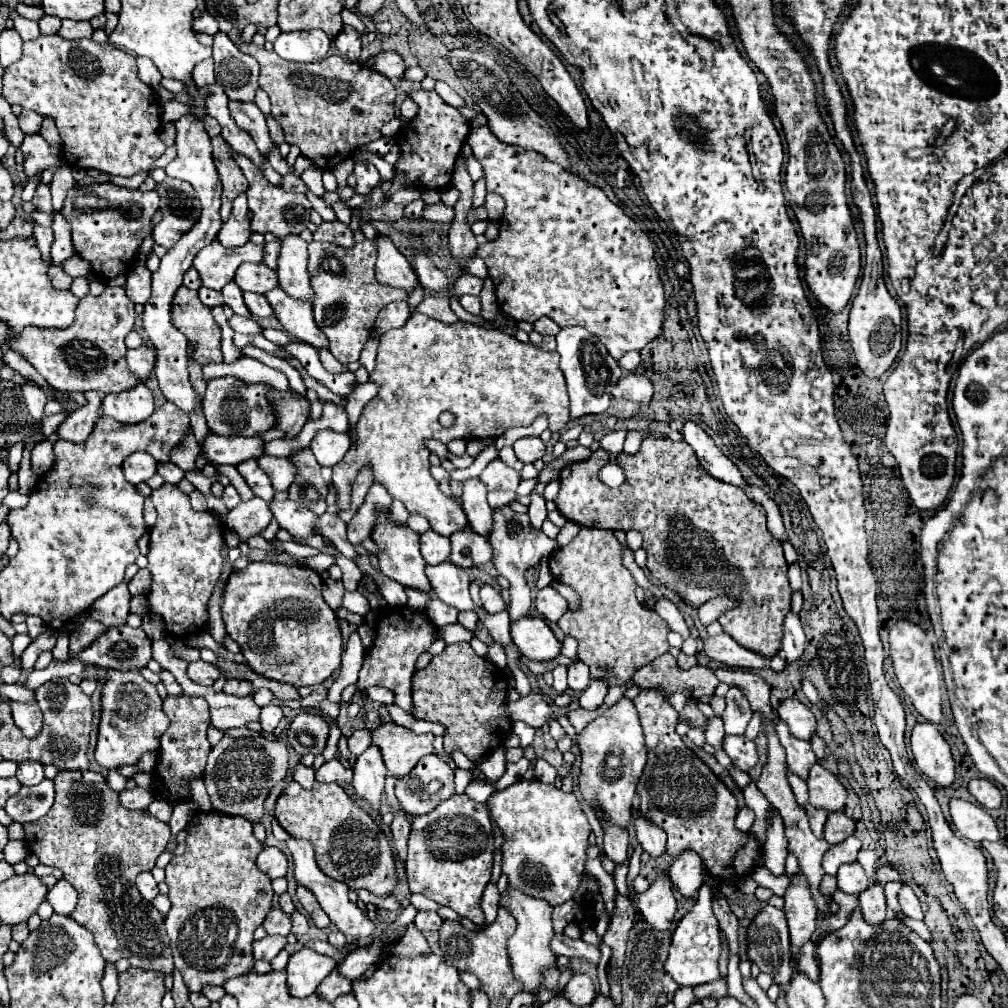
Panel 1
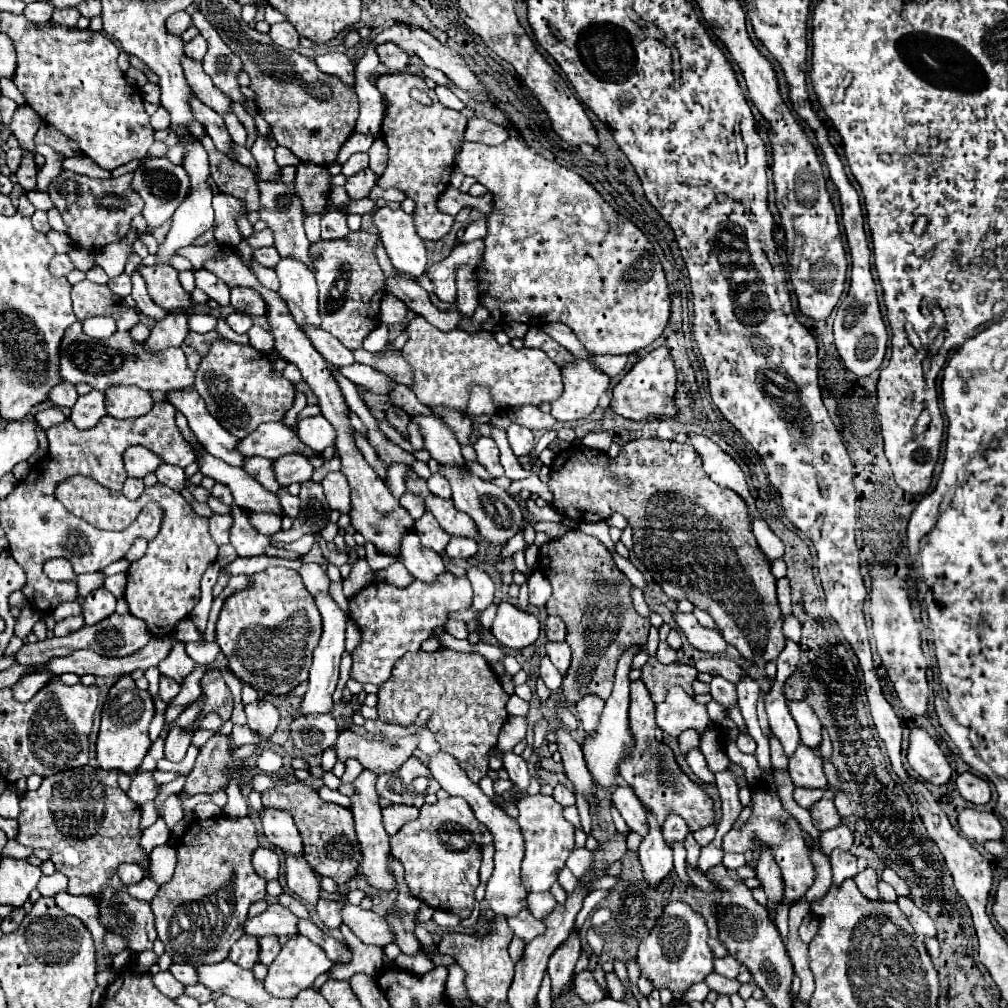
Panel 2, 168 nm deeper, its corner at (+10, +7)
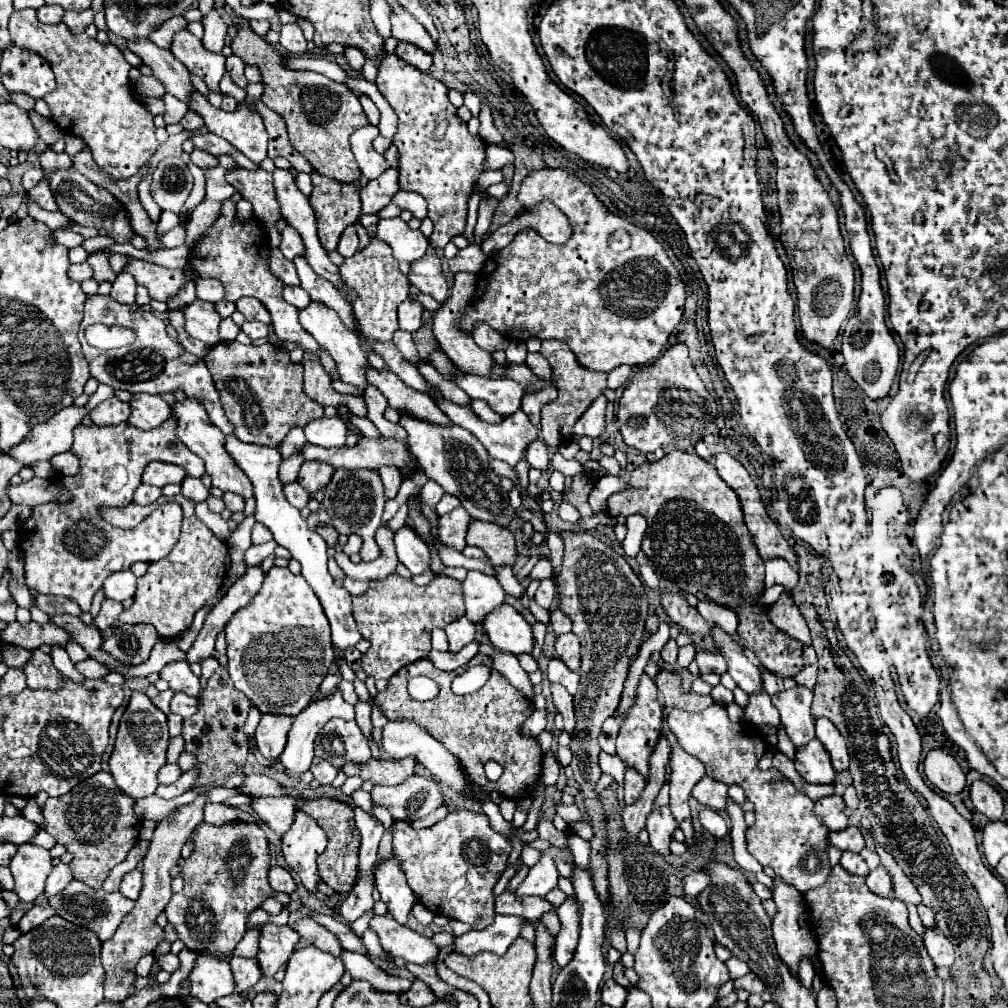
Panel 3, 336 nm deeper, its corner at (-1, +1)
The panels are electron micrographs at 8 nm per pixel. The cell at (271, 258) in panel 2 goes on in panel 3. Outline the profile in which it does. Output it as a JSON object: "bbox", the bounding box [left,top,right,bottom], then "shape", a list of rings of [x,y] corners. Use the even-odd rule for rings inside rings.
{"bbox":[269,249,299,285],"shape":[[[271,249],[269,267],[271,267],[271,271],[273,271],[285,285],[299,285],[299,279],[297,279],[297,271],[295,271],[293,261],[285,259],[279,249]]]}

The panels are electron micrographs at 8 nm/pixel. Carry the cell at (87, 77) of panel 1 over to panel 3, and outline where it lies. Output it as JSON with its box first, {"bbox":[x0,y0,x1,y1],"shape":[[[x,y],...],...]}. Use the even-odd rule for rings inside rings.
{"bbox":[9,9,159,177],"shape":[[[33,9],[13,11],[9,17],[9,31],[17,47],[31,49],[51,63],[57,89],[43,99],[47,101],[57,127],[81,137],[95,163],[111,177],[133,177],[153,157],[159,143],[155,139],[153,115],[131,91],[131,65],[125,61],[123,53],[113,43],[101,45],[85,33],[71,35],[65,23],[45,25],[37,19],[37,11]]]}

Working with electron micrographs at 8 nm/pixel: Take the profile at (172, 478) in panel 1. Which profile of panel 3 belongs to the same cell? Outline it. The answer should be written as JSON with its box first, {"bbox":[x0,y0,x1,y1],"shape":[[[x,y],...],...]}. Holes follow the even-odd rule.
{"bbox":[181,477,209,503],"shape":[[[187,477],[187,479],[183,481],[181,493],[183,493],[187,499],[195,501],[195,503],[205,501],[205,499],[209,497],[209,489],[203,485],[201,479],[195,479],[195,477]]]}

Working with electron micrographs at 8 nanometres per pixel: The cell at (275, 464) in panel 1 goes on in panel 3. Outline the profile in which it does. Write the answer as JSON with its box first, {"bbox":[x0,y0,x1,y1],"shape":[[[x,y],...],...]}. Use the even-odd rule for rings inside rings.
{"bbox":[297,461,335,493],"shape":[[[305,461],[303,467],[301,467],[301,471],[299,471],[297,481],[309,493],[313,493],[313,491],[323,489],[329,483],[329,479],[333,477],[333,471],[335,469],[329,463],[325,463],[325,461]]]}

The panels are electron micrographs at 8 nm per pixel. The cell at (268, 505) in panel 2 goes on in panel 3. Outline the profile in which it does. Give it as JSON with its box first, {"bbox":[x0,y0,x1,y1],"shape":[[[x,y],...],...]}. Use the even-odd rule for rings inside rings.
{"bbox":[171,397,253,499],"shape":[[[185,397],[181,401],[175,401],[173,407],[171,407],[171,415],[177,419],[179,441],[189,451],[193,451],[195,455],[199,455],[205,461],[207,473],[213,479],[213,487],[219,487],[221,491],[233,491],[233,493],[239,493],[241,497],[249,499],[253,495],[253,487],[251,487],[247,475],[237,467],[237,463],[233,463],[233,457],[225,451],[225,435],[211,423],[211,419],[209,419],[205,407],[201,405],[201,401],[199,399],[189,399],[189,397]]]}

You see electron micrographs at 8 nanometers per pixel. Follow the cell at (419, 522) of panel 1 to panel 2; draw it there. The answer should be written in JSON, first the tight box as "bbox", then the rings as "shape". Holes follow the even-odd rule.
{"bbox":[400,491,426,519],"shape":[[[408,491],[400,497],[400,505],[410,513],[410,517],[412,517],[412,519],[422,517],[422,513],[426,511],[426,509],[424,509],[424,501],[422,501],[420,497],[416,497],[416,495],[412,495],[412,493],[408,493]]]}

